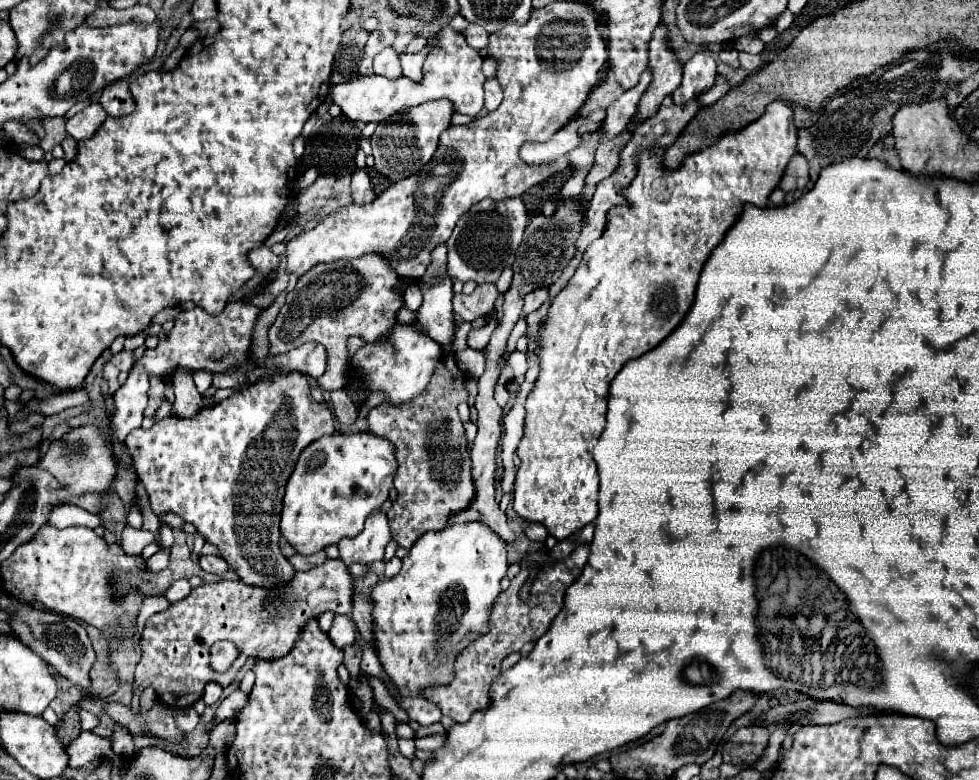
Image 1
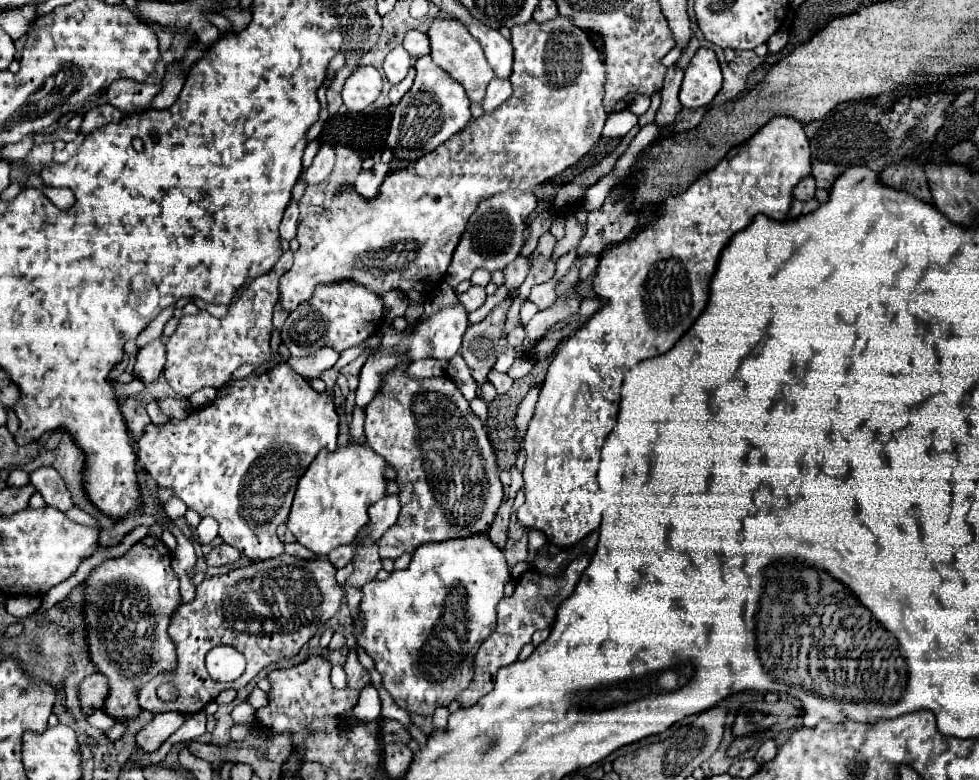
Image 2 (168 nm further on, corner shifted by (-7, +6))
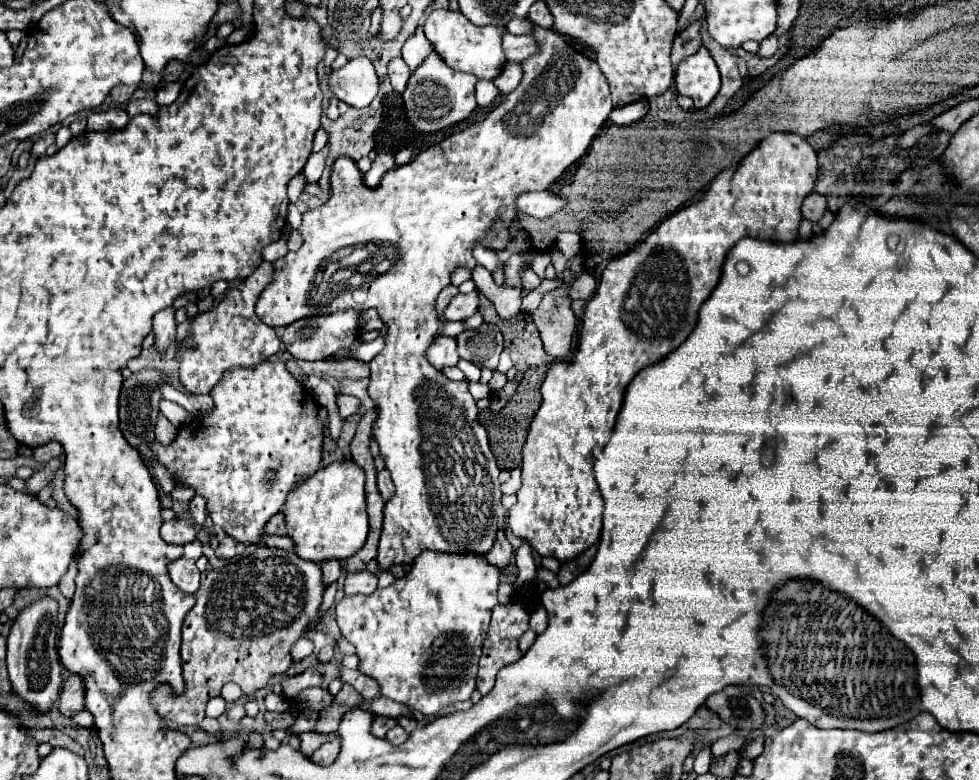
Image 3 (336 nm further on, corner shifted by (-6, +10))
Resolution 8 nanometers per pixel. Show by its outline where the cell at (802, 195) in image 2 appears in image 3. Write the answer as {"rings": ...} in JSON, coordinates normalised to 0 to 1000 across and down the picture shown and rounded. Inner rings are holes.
{"rings":[[[836,246],[825,249],[823,256],[819,259],[819,277],[827,279],[829,285],[836,285],[842,269],[844,269],[844,251],[840,251]]]}

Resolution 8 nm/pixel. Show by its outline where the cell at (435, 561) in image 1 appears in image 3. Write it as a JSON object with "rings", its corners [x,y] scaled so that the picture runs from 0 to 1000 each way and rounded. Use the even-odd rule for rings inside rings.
{"rings":[[[433,705],[419,723],[419,731],[398,751],[384,754],[376,764],[351,764],[349,772],[343,774],[343,792],[349,815],[364,828],[368,862],[388,874],[390,892],[415,903],[419,910],[427,910],[435,918],[445,918],[462,900],[480,897],[480,890],[486,882],[486,859],[496,805],[501,800],[503,779],[509,774],[507,756],[511,736],[513,733],[507,726],[484,708],[458,710]]]}

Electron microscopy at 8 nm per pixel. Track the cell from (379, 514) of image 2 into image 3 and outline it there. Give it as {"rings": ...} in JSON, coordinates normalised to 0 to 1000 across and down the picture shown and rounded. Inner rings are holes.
{"rings":[[[390,603],[386,608],[386,628],[388,628],[388,636],[392,638],[392,644],[396,644],[402,636],[402,621],[400,621],[398,608],[394,603]]]}

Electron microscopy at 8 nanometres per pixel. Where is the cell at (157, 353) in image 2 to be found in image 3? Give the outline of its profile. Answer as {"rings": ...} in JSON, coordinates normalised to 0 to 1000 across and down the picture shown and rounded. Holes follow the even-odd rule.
{"rings":[[[168,395],[157,405],[157,446],[168,451],[180,436],[180,413],[178,413],[178,395]]]}

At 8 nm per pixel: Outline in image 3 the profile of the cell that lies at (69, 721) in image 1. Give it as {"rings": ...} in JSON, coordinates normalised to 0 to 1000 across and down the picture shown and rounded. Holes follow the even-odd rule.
{"rings":[[[72,864],[61,887],[61,913],[65,918],[76,918],[86,910],[86,872],[80,864]]]}

